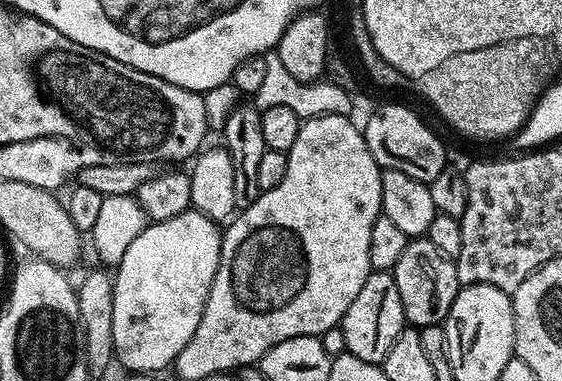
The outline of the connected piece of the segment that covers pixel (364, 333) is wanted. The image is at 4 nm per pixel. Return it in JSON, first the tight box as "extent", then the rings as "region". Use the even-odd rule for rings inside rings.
{"extent":[340,272,404,365],"region":[[[371,272],[364,287],[360,287],[360,295],[352,299],[352,307],[348,307],[348,311],[342,316],[340,326],[344,335],[345,352],[356,355],[356,359],[381,365],[392,343],[396,343],[404,328],[400,291],[396,291],[396,283],[389,272]]]}

